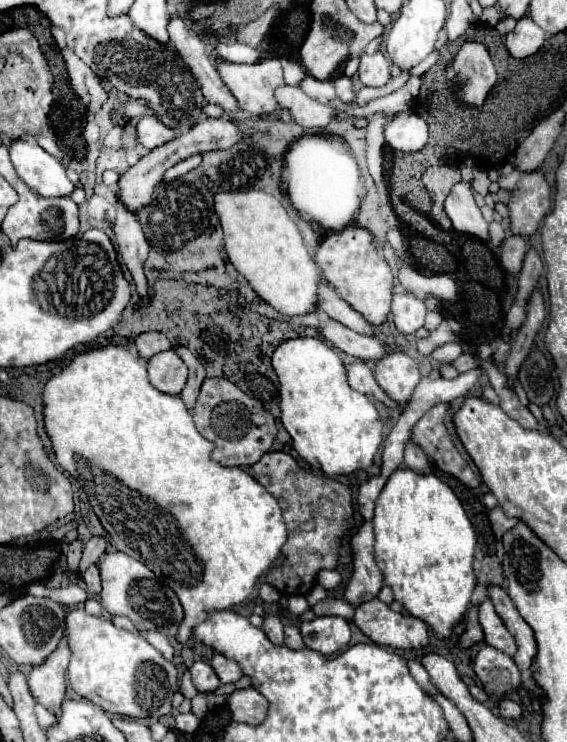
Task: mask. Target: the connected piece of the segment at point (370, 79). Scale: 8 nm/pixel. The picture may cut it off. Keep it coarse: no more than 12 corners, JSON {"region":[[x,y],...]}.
{"region":[[382,51],[362,55],[358,75],[368,87],[390,81],[390,59]]}

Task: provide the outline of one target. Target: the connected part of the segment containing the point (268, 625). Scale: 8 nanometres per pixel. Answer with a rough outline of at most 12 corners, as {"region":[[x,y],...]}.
{"region":[[278,615],[264,617],[262,629],[272,643],[284,643]]}

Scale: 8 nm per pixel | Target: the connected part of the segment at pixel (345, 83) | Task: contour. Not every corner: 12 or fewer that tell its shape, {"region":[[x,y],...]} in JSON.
{"region":[[350,77],[332,79],[336,95],[342,103],[354,99]]}

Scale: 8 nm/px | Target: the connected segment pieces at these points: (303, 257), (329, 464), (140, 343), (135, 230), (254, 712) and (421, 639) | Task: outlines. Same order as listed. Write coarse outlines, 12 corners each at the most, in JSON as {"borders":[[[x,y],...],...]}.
{"borders":[[[216,191],[230,263],[276,311],[316,309],[320,269],[266,191]],[[320,337],[278,345],[280,421],[328,477],[372,473],[382,421]],[[142,333],[136,337],[140,357],[168,351],[172,345],[166,335]],[[118,201],[114,219],[118,251],[138,293],[146,295],[142,265],[148,241],[136,213]],[[256,689],[226,697],[232,719],[258,725],[268,701]],[[380,599],[354,609],[354,625],[378,645],[430,645],[430,627]]]}

